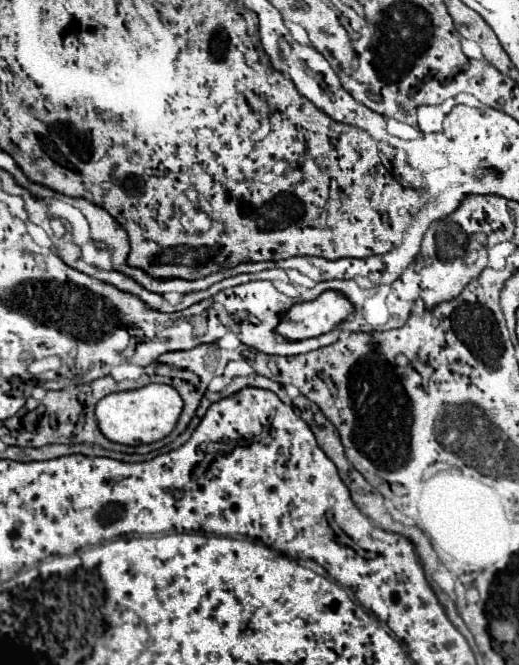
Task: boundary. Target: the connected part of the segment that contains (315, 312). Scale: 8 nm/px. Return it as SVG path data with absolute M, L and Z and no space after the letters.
M337 290L323 292L313 302L295 304L277 326L277 334L285 340L303 340L335 330L355 312L351 300Z

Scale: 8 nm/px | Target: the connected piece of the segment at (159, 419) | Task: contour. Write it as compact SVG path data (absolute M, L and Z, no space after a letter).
M147 384L137 390L129 392L115 392L97 402L95 416L99 420L99 430L117 444L151 444L165 438L177 424L183 410L183 400L173 390L173 386L167 384Z

